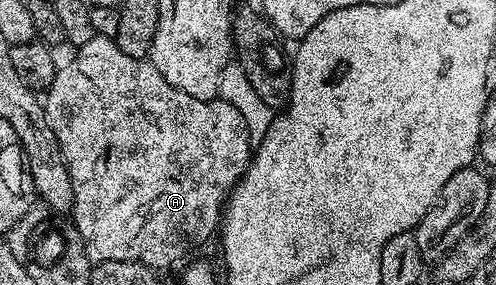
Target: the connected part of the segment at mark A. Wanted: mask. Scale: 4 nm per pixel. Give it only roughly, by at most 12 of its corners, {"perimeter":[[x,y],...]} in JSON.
{"perimeter":[[95,34],[44,93],[91,264],[219,230],[244,117]]}

